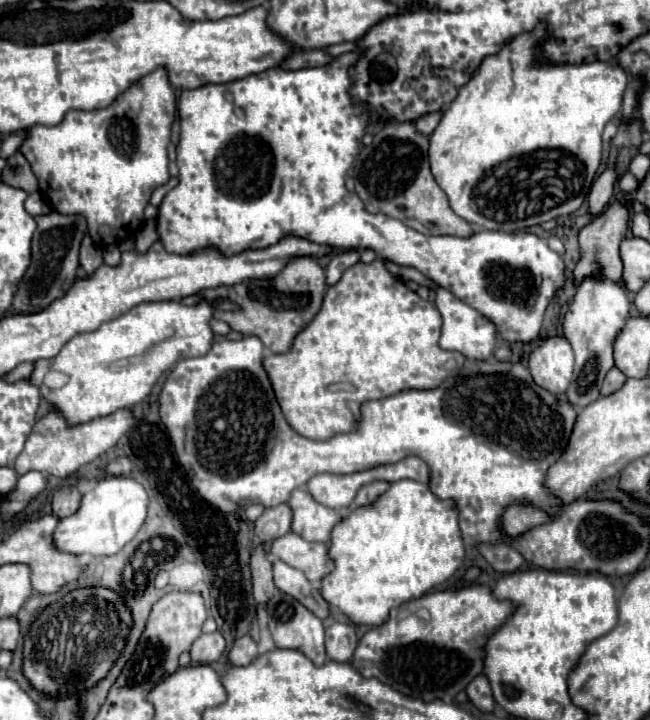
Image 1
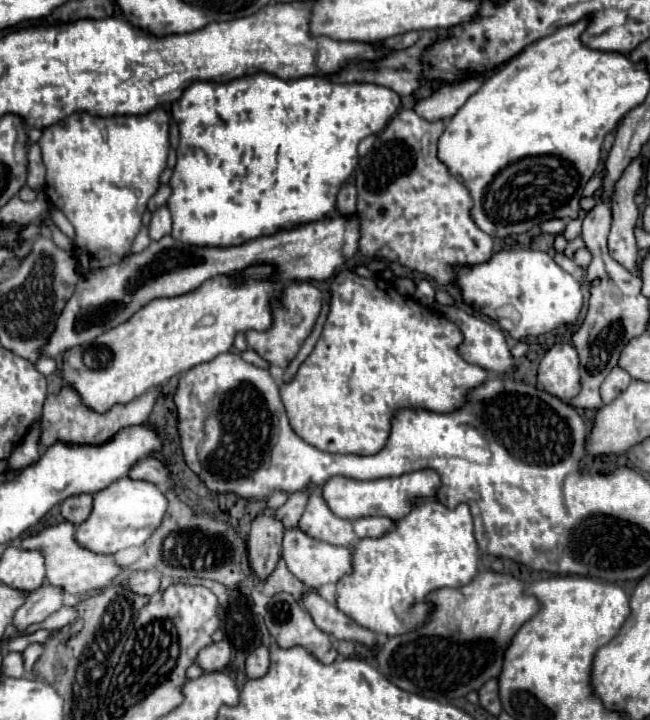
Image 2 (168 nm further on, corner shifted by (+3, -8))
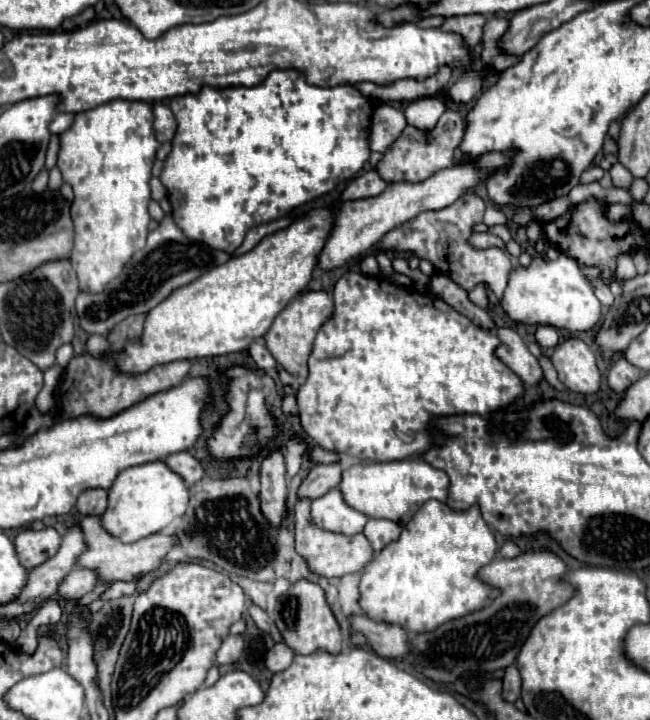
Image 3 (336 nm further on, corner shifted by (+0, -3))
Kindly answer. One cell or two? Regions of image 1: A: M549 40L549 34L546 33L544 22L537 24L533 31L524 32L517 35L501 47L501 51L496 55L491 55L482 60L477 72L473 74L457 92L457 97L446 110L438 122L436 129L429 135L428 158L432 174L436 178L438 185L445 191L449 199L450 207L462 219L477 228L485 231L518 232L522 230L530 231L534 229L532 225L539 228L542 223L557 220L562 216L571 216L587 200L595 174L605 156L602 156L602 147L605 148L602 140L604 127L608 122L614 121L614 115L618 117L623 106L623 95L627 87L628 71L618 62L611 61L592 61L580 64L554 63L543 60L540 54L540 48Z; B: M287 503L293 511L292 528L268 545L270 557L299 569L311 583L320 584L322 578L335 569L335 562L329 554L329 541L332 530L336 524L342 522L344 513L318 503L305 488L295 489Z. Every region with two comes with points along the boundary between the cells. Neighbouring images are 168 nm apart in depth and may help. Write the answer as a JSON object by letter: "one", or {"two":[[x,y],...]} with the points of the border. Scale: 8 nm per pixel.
{"A":"one","B":{"two":[[291,530],[308,540],[326,542],[328,544]]}}

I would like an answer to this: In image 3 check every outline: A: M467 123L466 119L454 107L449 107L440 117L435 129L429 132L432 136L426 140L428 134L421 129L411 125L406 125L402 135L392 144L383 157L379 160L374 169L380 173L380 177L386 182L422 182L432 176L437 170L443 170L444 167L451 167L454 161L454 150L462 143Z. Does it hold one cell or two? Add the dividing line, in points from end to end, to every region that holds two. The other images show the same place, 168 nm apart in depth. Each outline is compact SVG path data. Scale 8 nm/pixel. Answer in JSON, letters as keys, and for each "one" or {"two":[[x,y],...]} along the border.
{"A":"one"}

